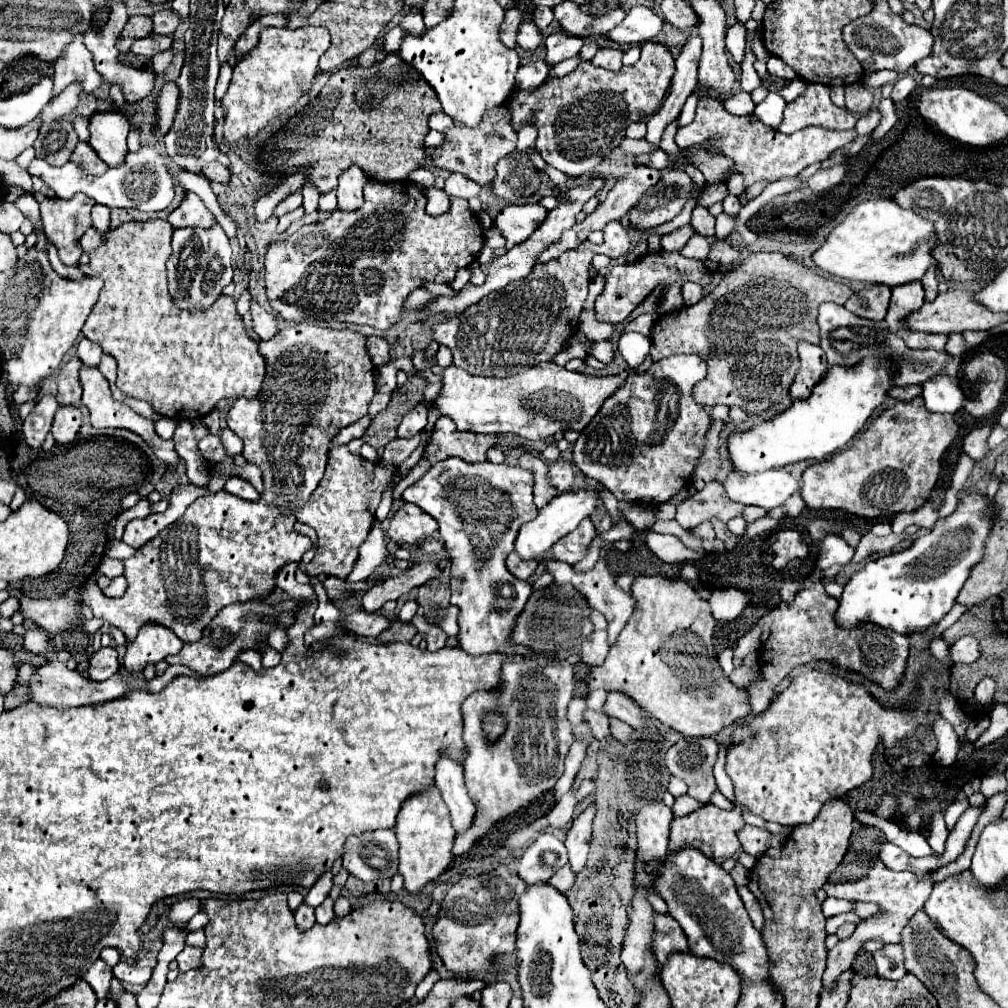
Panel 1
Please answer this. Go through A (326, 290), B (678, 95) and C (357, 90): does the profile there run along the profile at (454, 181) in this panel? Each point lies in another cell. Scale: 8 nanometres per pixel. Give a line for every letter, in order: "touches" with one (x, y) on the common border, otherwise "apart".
A: touches (459, 197)
B: apart
C: apart

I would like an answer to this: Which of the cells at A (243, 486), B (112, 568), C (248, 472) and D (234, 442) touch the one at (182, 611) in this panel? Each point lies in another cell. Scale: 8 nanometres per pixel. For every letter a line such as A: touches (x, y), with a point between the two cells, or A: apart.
A: touches (241, 497)
B: touches (122, 567)
C: touches (258, 468)
D: touches (238, 436)

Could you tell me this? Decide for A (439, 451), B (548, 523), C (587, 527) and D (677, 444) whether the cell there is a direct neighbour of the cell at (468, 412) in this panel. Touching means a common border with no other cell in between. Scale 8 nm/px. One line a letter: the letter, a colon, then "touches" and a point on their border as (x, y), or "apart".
A: touches (469, 431)
B: apart
C: apart
D: touches (605, 400)

